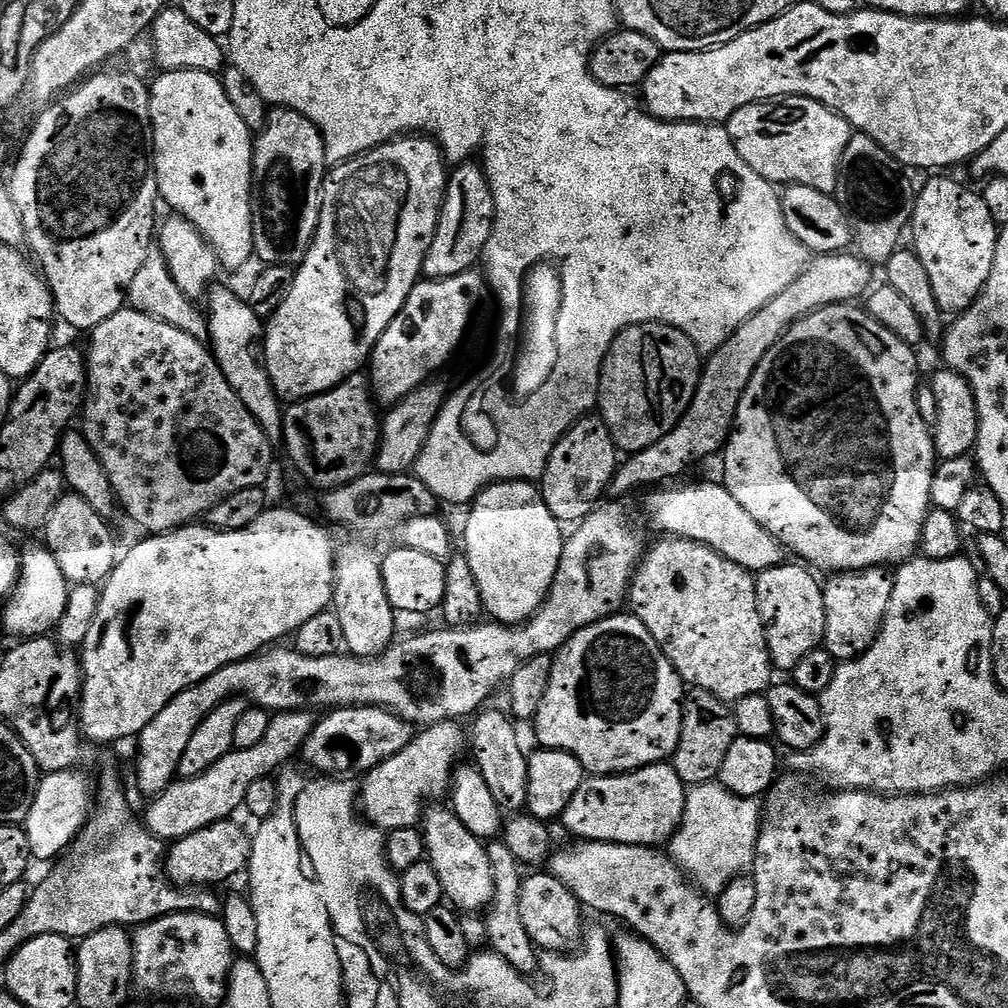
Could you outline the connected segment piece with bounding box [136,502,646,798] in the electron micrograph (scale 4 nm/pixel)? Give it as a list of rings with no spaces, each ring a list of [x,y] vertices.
[[[608,502],[605,508],[597,507],[584,520],[577,523],[571,530],[570,535],[565,539],[564,549],[562,550],[562,558],[558,562],[558,570],[554,574],[554,582],[548,591],[548,597],[544,599],[543,604],[529,620],[523,624],[497,624],[495,622],[487,622],[488,624],[480,624],[481,622],[473,622],[467,626],[440,626],[437,632],[424,632],[421,636],[408,636],[397,639],[393,644],[385,650],[383,654],[375,658],[365,658],[362,656],[353,656],[351,654],[341,654],[331,656],[330,658],[306,658],[301,652],[296,651],[295,647],[280,648],[284,646],[272,646],[267,650],[261,651],[259,654],[246,659],[239,660],[233,664],[222,666],[222,670],[214,670],[214,674],[210,674],[210,678],[206,678],[202,682],[198,682],[195,688],[187,688],[182,694],[178,694],[172,699],[168,705],[162,710],[162,714],[158,714],[158,718],[154,718],[154,722],[150,722],[150,726],[146,726],[140,731],[138,743],[140,749],[136,752],[136,780],[140,783],[140,788],[145,792],[148,798],[159,796],[162,790],[166,790],[173,780],[177,779],[180,771],[180,763],[182,762],[182,754],[186,754],[186,746],[190,742],[190,738],[194,738],[194,730],[198,730],[198,726],[212,713],[223,700],[233,699],[237,694],[243,694],[255,707],[266,708],[269,713],[278,712],[303,712],[305,710],[317,710],[316,708],[324,708],[320,710],[332,710],[337,708],[346,708],[349,706],[375,706],[378,708],[386,708],[389,712],[393,712],[395,716],[401,716],[402,719],[408,721],[413,726],[427,726],[429,724],[440,724],[444,720],[459,721],[460,716],[471,717],[481,711],[489,702],[488,695],[495,690],[496,687],[503,685],[514,674],[514,670],[518,670],[518,666],[522,666],[522,662],[530,662],[530,658],[538,658],[559,652],[560,648],[574,634],[578,634],[578,630],[582,630],[586,626],[590,626],[599,620],[605,620],[608,616],[617,615],[625,607],[628,599],[628,585],[632,583],[632,576],[635,575],[636,569],[639,568],[641,559],[646,551],[646,543],[628,525],[628,520],[624,517],[624,512],[619,508],[619,503]]]

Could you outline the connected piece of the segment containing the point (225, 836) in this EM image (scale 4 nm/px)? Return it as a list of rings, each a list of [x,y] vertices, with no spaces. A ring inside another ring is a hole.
[[[233,819],[219,820],[186,838],[175,841],[166,852],[166,868],[173,881],[180,886],[216,886],[247,867],[252,853],[249,833]]]

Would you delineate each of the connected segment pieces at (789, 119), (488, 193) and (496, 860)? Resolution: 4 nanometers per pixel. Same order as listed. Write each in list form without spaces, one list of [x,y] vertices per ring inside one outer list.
[[[781,96],[778,100],[762,100],[759,104],[742,106],[742,110],[727,120],[726,127],[738,154],[742,154],[742,162],[746,162],[750,170],[766,178],[772,185],[801,184],[829,194],[837,191],[840,159],[844,157],[846,146],[854,135],[852,125],[835,110],[805,96]]]
[[[476,162],[453,167],[448,177],[448,187],[444,190],[438,226],[430,248],[426,250],[423,275],[430,280],[441,280],[473,271],[481,263],[495,221],[494,194],[483,167]]]
[[[503,839],[491,841],[487,845],[487,850],[490,866],[494,870],[494,898],[484,916],[491,951],[506,958],[519,972],[535,973],[540,967],[540,956],[530,934],[526,934],[526,926],[522,923],[522,910],[518,907],[518,894],[522,894],[524,881],[521,862],[511,853],[510,847],[504,844]]]

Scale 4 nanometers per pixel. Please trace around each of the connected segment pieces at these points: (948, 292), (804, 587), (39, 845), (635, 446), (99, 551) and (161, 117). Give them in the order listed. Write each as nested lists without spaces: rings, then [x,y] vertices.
[[[948,174],[933,176],[936,177],[926,181],[921,192],[919,189],[915,193],[910,221],[910,244],[926,266],[930,287],[934,289],[934,298],[938,298],[941,313],[959,314],[975,302],[982,286],[986,286],[986,278],[990,278],[990,270],[994,266],[998,225],[994,218],[990,218],[990,210],[986,210],[986,202],[979,191],[971,192],[966,185],[951,180]]]
[[[785,562],[774,566],[770,570],[759,573],[755,577],[756,601],[760,617],[764,623],[766,634],[766,646],[772,659],[773,669],[784,671],[784,674],[791,673],[794,666],[810,650],[821,647],[824,643],[824,631],[826,630],[826,604],[824,602],[824,589],[821,581],[816,581],[817,573],[811,567],[800,562]]]
[[[80,770],[41,775],[40,785],[34,794],[34,806],[30,806],[30,814],[26,814],[22,825],[26,830],[26,839],[30,842],[33,861],[52,859],[55,861],[63,857],[73,847],[76,837],[84,829],[93,807],[93,789],[91,787],[88,789],[88,780]]]
[[[631,324],[625,332],[620,332],[610,346],[608,357],[600,370],[598,397],[599,415],[609,428],[617,449],[624,451],[625,448],[628,454],[641,452],[654,446],[658,438],[670,434],[694,398],[701,371],[702,354],[694,342],[682,334],[682,330],[671,328],[668,324]]]
[[[65,494],[58,498],[54,510],[46,518],[42,529],[43,543],[54,554],[62,574],[69,585],[95,584],[103,585],[109,574],[116,568],[118,551],[116,540],[112,537],[109,521],[96,513],[94,506],[86,498],[75,494]]]
[[[164,72],[156,81],[151,81],[150,95],[152,98],[152,167],[156,170],[156,185],[160,191],[160,200],[172,207],[171,211],[182,216],[200,231],[202,238],[212,247],[217,261],[228,268],[240,268],[249,259],[253,259],[252,250],[252,145],[254,143],[253,129],[242,122],[230,98],[226,98],[226,90],[220,84],[220,76],[210,72]]]

